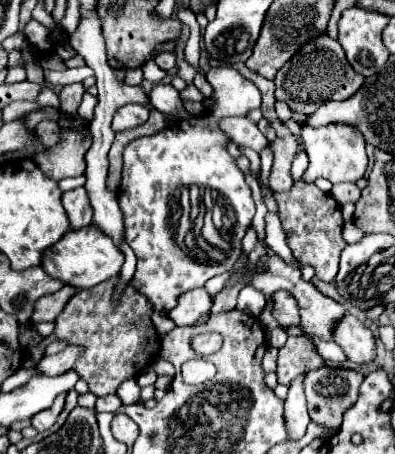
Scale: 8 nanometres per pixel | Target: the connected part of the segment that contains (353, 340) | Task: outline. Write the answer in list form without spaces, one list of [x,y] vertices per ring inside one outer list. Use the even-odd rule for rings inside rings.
[[[351,313],[343,315],[333,327],[333,341],[345,351],[355,363],[367,363],[375,359],[375,337],[373,333]]]

